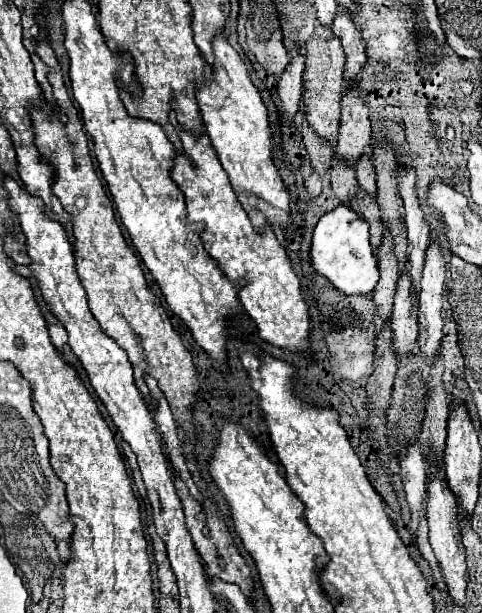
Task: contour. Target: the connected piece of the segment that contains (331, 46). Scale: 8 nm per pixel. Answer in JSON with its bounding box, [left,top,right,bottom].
[303,25,345,141]

